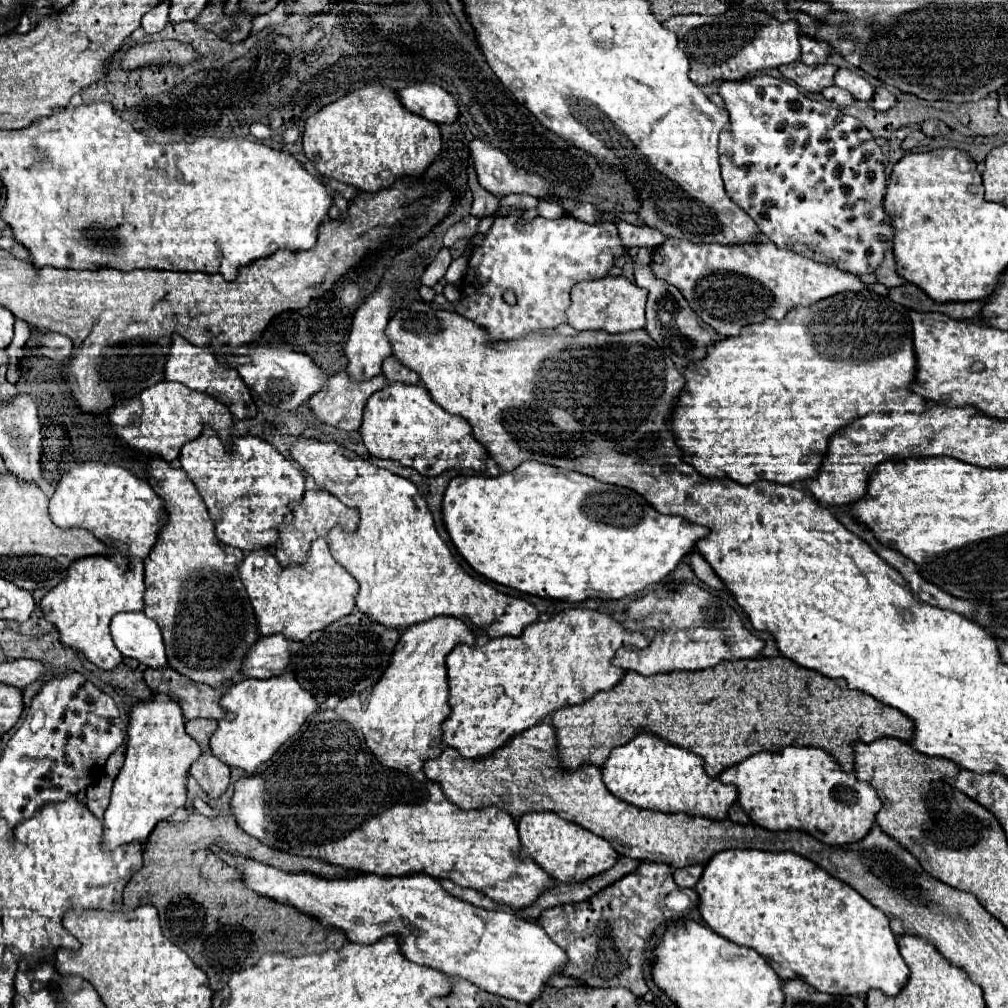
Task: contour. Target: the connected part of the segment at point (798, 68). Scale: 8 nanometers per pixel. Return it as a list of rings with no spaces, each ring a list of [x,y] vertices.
[[[794,61],[790,65],[778,67],[778,71],[790,79],[792,83],[800,85],[806,91],[822,91],[824,87],[834,85],[834,73],[838,67],[834,65],[804,65],[802,61]]]

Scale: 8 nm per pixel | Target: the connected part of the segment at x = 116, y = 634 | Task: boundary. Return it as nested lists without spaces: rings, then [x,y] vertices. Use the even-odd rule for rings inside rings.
[[[142,611],[114,615],[110,631],[118,651],[124,657],[138,659],[140,663],[154,669],[168,665],[160,627]]]

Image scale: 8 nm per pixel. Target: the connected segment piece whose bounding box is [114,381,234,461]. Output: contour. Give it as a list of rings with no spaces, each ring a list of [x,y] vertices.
[[[162,381],[142,391],[138,397],[134,397],[134,403],[136,403],[136,409],[132,411],[130,423],[126,427],[114,427],[114,431],[124,443],[128,443],[130,447],[142,453],[158,455],[164,461],[174,461],[180,455],[182,445],[200,435],[202,425],[210,425],[226,441],[230,441],[230,429],[234,425],[234,417],[228,411],[228,407],[202,391],[188,389],[182,383]]]

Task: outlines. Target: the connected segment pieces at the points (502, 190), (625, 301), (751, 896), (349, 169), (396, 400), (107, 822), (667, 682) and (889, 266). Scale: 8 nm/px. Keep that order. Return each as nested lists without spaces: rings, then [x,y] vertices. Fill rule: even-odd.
[[[472,139],[470,153],[480,185],[492,195],[504,197],[510,193],[528,193],[538,199],[552,199],[554,193],[550,193],[550,185],[546,185],[542,177],[518,169],[514,163],[508,161],[506,153],[494,149],[494,145],[482,139]]]
[[[604,277],[594,281],[576,283],[572,289],[572,305],[566,311],[568,325],[578,331],[606,331],[606,333],[626,333],[634,329],[644,329],[644,307],[646,289],[634,285],[626,277]]]
[[[722,851],[716,857],[712,857],[706,867],[704,873],[700,877],[700,881],[696,883],[694,891],[698,893],[698,909],[700,915],[704,919],[704,923],[716,931],[718,935],[722,935],[724,939],[736,943],[736,945],[744,945],[750,949],[756,949],[768,963],[772,969],[776,969],[780,979],[802,979],[808,985],[812,985],[814,989],[822,991],[822,993],[830,993],[830,995],[860,995],[864,997],[870,989],[882,989],[886,995],[898,995],[898,991],[906,985],[908,981],[908,965],[904,963],[900,951],[898,951],[898,943],[894,933],[890,931],[888,925],[888,917],[876,909],[870,901],[866,901],[858,891],[854,891],[850,885],[834,879],[832,875],[828,875],[824,869],[820,869],[818,865],[814,865],[812,861],[794,855],[794,853],[770,853],[770,851]]]
[[[366,85],[322,107],[308,119],[304,129],[304,153],[320,175],[354,185],[362,191],[378,191],[390,187],[398,177],[420,175],[426,171],[426,167],[438,157],[442,149],[440,129],[436,123],[430,123],[424,117],[402,109],[402,103],[398,97],[394,97],[394,93],[396,91],[384,85]]]
[[[390,383],[372,393],[364,407],[360,435],[370,455],[398,461],[426,477],[436,477],[446,469],[474,469],[478,473],[486,469],[488,451],[474,439],[472,427],[436,405],[422,385]]]
[[[156,693],[148,701],[140,701],[130,711],[128,723],[128,741],[126,741],[126,755],[120,773],[114,779],[114,789],[110,797],[110,805],[104,813],[104,847],[114,849],[124,843],[140,841],[144,843],[158,821],[168,819],[178,807],[186,805],[186,775],[190,765],[200,757],[200,745],[186,733],[184,729],[186,719],[182,715],[182,707],[176,699],[168,695]]]
[[[786,657],[722,661],[700,671],[672,671],[650,677],[644,677],[636,671],[626,671],[626,675],[610,691],[600,691],[582,705],[558,709],[552,715],[552,725],[558,733],[558,751],[562,753],[562,765],[568,771],[578,769],[582,763],[592,763],[600,767],[608,759],[612,749],[626,745],[642,731],[650,731],[666,739],[668,743],[700,755],[710,777],[718,777],[730,765],[736,765],[738,761],[744,761],[758,751],[786,745],[820,747],[830,753],[844,771],[854,773],[854,743],[872,743],[880,737],[910,741],[914,735],[912,719],[898,709],[876,701],[868,693],[848,689],[844,679],[830,679]]]
[[[892,249],[886,251],[886,259],[882,261],[882,265],[878,265],[878,269],[874,271],[878,283],[886,285],[886,287],[900,287],[904,283],[902,277],[898,277],[896,269],[894,269],[894,255],[892,255]]]

